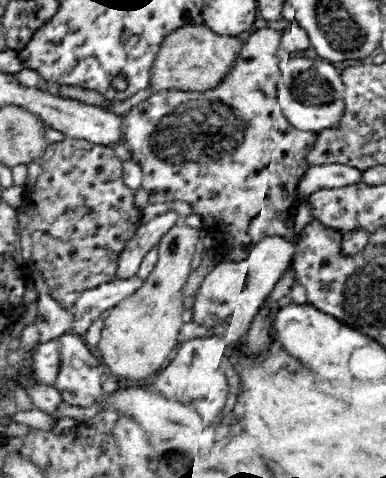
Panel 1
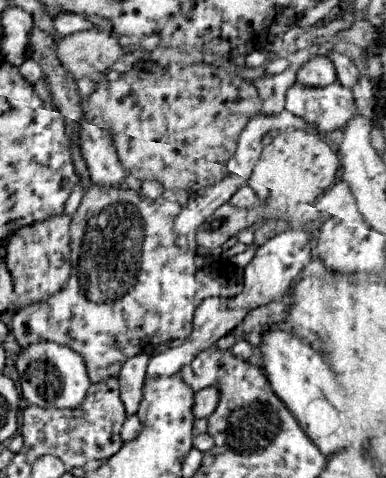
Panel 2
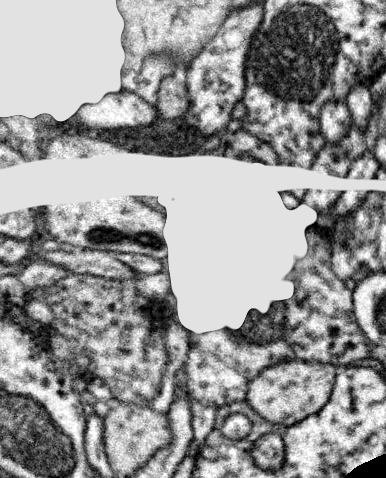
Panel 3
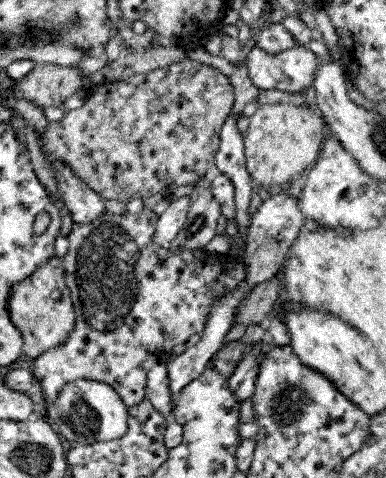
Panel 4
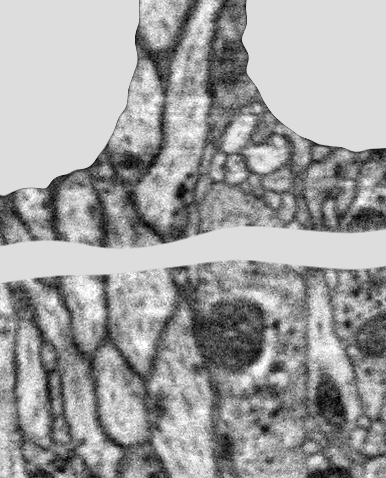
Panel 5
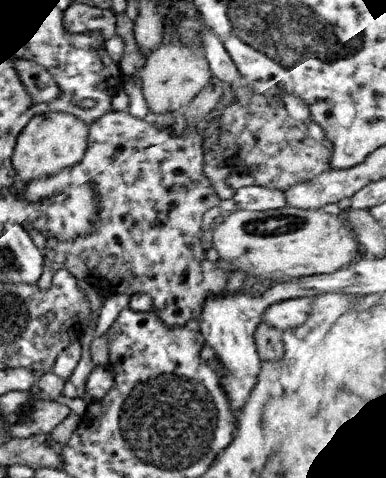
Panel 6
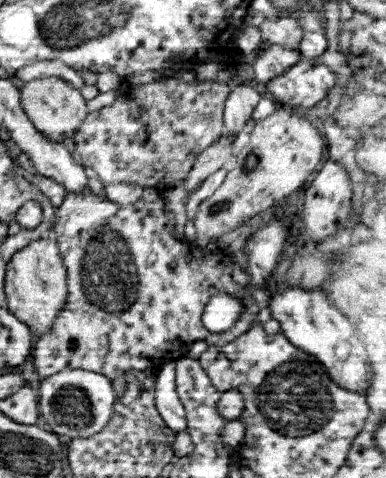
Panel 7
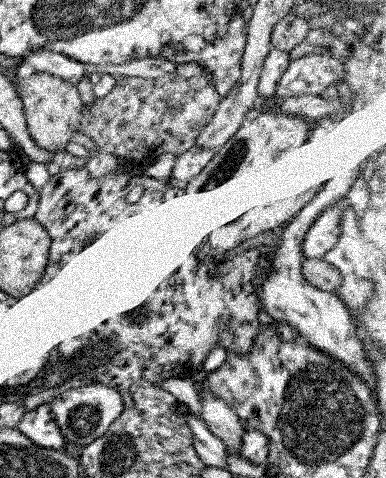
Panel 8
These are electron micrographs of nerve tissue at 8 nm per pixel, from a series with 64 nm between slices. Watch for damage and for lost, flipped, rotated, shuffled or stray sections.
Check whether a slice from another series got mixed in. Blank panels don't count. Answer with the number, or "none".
5

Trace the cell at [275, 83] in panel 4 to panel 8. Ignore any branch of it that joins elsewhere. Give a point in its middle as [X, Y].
[310, 75]

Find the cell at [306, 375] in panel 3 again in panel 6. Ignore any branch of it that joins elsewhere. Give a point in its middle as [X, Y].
[49, 143]

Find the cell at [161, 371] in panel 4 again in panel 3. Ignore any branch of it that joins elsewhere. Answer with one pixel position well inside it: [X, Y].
[364, 170]

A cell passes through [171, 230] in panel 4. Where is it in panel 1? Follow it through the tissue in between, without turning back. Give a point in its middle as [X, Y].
[149, 234]

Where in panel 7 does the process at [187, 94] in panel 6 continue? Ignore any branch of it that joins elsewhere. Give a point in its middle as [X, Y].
[56, 109]

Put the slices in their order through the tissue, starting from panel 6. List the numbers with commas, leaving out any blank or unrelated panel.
6, 8, 3, 7, 1, 2, 4

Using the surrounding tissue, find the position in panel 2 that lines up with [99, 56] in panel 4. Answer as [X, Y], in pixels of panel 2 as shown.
[143, 33]

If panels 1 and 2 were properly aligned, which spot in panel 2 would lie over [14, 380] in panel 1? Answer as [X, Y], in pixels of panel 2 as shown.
[330, 46]

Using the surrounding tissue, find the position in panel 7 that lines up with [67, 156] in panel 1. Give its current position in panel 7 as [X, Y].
[87, 141]

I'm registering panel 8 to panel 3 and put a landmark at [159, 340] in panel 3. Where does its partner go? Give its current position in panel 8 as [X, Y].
[116, 158]

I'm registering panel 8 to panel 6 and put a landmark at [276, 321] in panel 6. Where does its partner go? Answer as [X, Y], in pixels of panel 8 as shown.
[314, 256]

